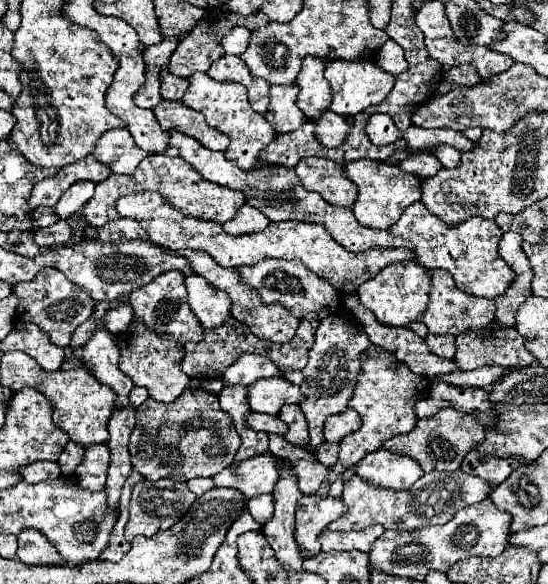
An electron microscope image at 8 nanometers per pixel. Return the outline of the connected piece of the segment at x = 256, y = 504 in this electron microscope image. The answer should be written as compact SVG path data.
M267 493L267 495L257 495L253 499L249 499L249 513L253 515L255 521L259 521L261 525L265 521L269 521L269 517L273 515L273 495Z

